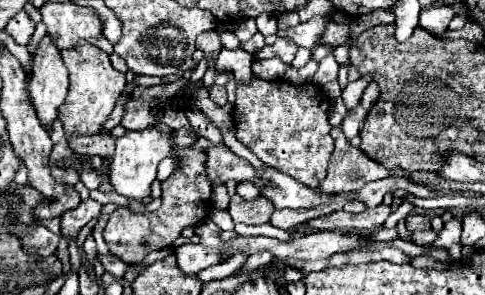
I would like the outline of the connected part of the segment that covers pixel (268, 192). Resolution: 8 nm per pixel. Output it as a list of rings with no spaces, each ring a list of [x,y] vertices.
[[[268,167],[266,171],[256,171],[256,177],[262,177],[270,181],[262,189],[262,195],[268,197],[276,209],[308,209],[308,207],[318,207],[318,205],[328,205],[334,201],[336,195],[324,195],[322,189],[312,191],[310,187],[300,185],[300,181]]]

